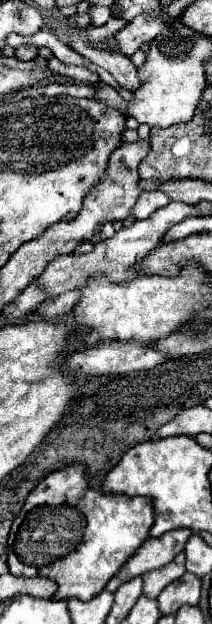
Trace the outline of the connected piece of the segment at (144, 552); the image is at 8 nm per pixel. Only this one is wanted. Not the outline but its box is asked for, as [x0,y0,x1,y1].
[105,529,193,593]

